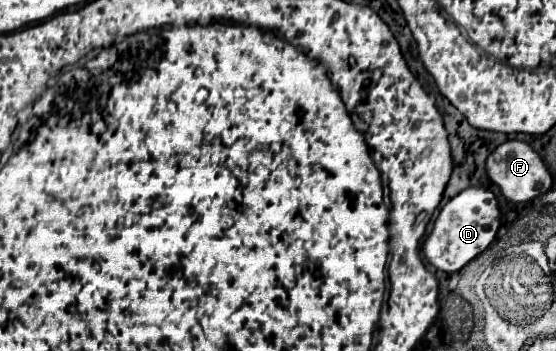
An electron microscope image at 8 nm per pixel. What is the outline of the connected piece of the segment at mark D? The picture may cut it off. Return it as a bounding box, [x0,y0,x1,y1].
[424,187,502,273]

